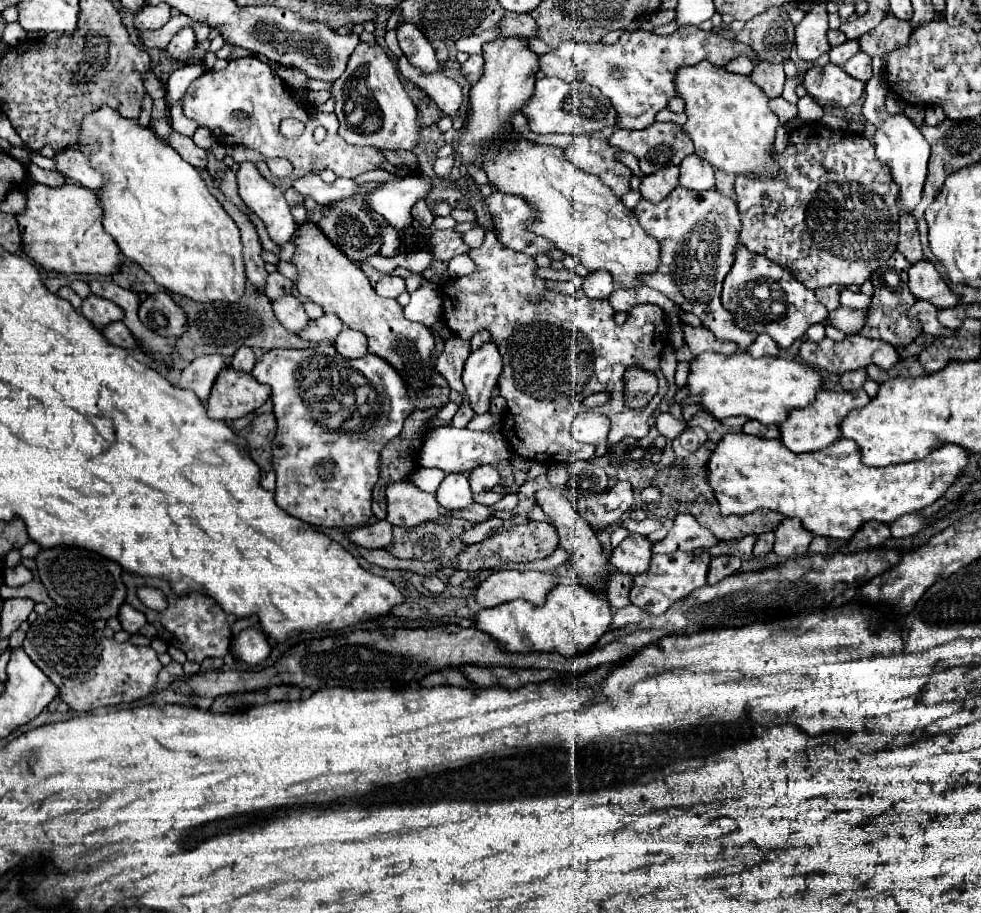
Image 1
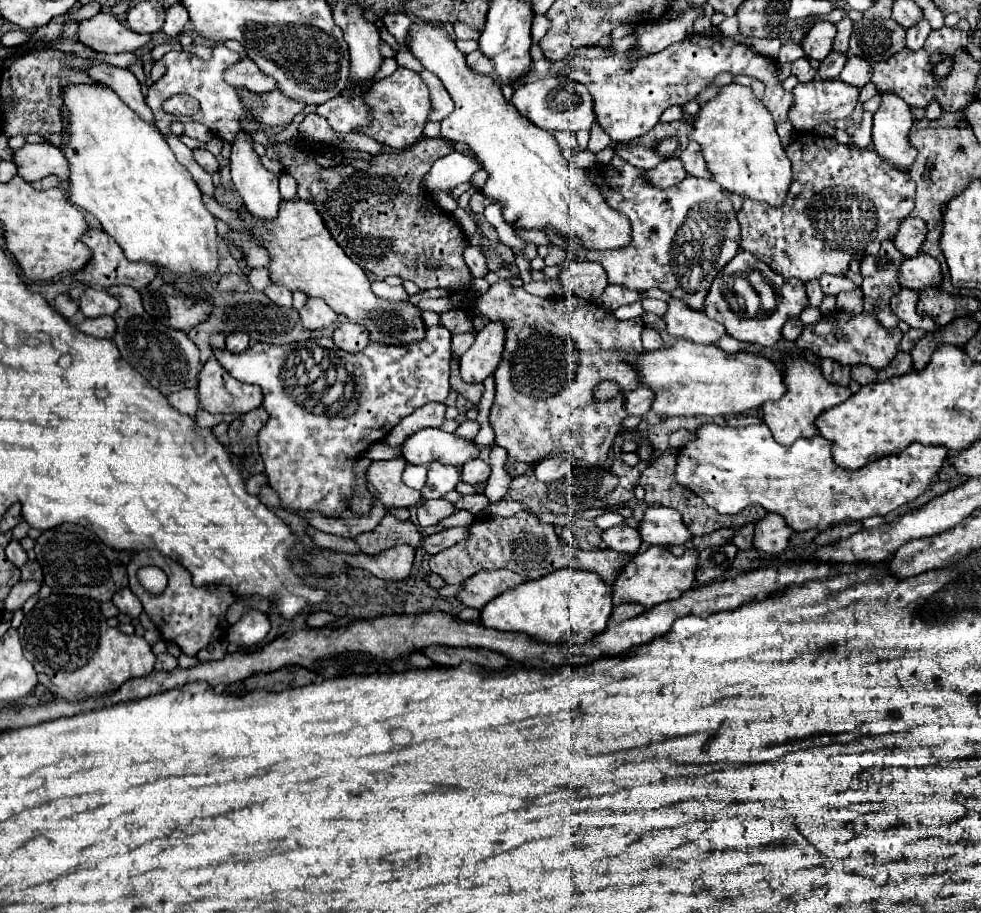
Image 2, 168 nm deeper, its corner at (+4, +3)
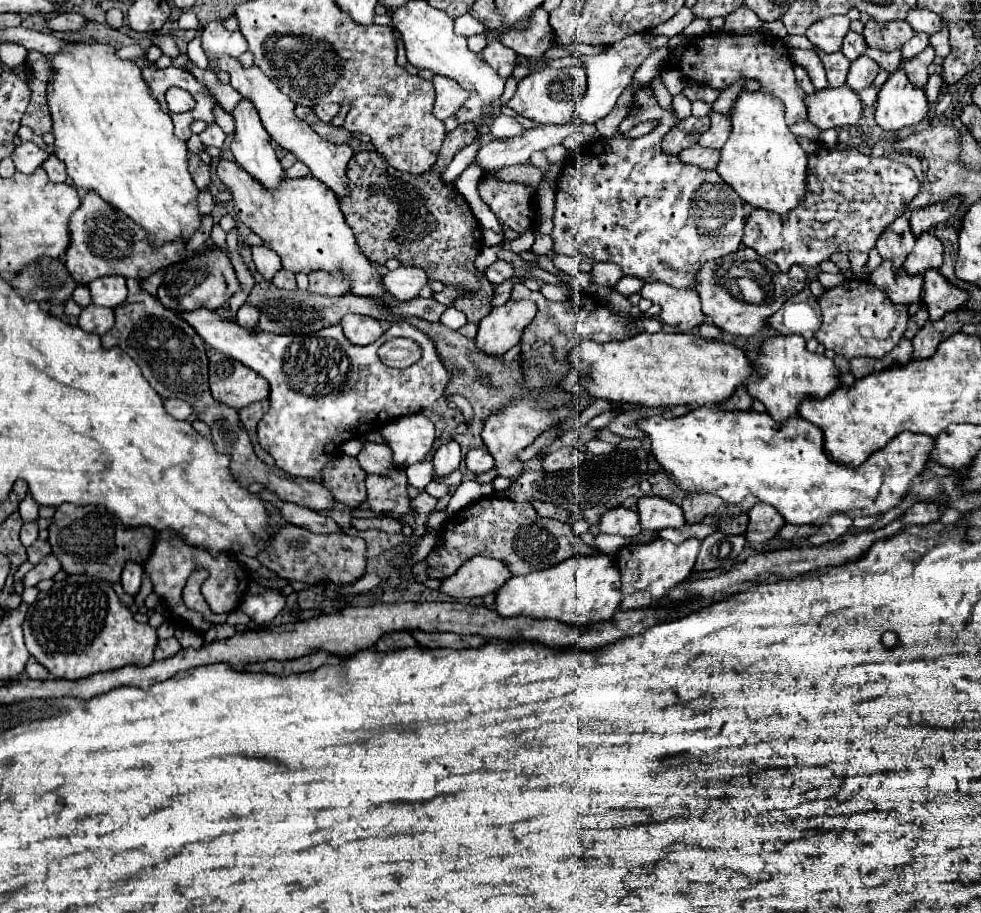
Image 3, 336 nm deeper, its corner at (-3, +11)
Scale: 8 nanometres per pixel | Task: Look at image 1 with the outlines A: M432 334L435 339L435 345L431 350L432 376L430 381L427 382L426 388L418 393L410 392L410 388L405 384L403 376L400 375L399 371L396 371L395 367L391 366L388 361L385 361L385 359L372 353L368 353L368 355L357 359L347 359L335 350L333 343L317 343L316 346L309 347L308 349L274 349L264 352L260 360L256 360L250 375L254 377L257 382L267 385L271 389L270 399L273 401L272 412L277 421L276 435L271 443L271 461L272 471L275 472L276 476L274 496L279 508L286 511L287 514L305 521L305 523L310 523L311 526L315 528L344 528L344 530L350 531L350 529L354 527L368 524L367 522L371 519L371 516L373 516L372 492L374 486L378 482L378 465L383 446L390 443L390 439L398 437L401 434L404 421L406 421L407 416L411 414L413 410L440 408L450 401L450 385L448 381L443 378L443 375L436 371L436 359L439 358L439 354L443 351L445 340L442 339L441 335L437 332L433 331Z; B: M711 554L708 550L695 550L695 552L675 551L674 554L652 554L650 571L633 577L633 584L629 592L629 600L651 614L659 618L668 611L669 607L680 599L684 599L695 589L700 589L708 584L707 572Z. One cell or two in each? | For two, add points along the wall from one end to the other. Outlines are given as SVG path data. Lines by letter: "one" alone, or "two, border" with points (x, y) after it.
A: one
B: one

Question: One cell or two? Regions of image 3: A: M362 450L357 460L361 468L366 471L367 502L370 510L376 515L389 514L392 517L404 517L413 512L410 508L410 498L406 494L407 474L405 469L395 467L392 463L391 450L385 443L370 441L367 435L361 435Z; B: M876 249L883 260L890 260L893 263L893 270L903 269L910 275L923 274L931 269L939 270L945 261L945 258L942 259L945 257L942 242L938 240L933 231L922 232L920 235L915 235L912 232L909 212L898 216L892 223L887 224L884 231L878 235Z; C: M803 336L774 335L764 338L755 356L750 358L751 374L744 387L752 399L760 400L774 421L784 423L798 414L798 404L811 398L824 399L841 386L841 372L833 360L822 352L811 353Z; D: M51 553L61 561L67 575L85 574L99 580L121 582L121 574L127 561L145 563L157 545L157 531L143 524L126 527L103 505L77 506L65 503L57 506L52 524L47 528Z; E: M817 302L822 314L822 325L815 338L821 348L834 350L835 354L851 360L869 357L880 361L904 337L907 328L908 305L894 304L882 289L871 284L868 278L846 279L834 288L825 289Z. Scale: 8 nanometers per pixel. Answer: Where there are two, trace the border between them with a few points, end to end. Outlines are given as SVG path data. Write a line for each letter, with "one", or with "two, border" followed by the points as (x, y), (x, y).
A: two, border (394, 466), (387, 474), (369, 473), (367, 475)
B: two, border (915, 235), (913, 247), (905, 257), (900, 266), (901, 268)
C: one
D: one
E: one

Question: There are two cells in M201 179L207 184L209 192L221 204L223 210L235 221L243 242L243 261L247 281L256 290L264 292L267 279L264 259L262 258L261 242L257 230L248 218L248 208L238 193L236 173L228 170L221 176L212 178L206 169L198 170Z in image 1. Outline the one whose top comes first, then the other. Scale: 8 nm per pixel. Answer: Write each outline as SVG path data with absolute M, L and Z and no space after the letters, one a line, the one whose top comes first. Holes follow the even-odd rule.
M206 169L198 170L201 179L207 184L209 192L212 193L215 200L221 204L223 210L235 221L243 242L243 261L247 281L255 286L256 290L264 292L267 279L267 270L265 269L264 259L262 258L261 242L257 236L255 225L249 220L248 214L243 214L239 208L234 206L224 194L217 189L216 178L212 178Z
M228 170L221 176L217 175L215 178L217 189L224 194L224 198L228 198L243 214L248 214L248 208L246 208L238 193L236 173Z

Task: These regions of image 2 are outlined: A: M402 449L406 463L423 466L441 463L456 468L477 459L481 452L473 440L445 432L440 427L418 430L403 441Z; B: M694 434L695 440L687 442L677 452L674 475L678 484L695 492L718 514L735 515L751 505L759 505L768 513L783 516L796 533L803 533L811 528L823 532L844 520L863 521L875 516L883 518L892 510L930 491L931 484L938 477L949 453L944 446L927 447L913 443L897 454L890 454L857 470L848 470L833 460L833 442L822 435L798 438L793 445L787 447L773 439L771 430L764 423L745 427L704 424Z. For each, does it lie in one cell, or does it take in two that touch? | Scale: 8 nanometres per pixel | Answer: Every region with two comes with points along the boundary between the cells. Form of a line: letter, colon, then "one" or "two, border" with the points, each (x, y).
A: one
B: one

